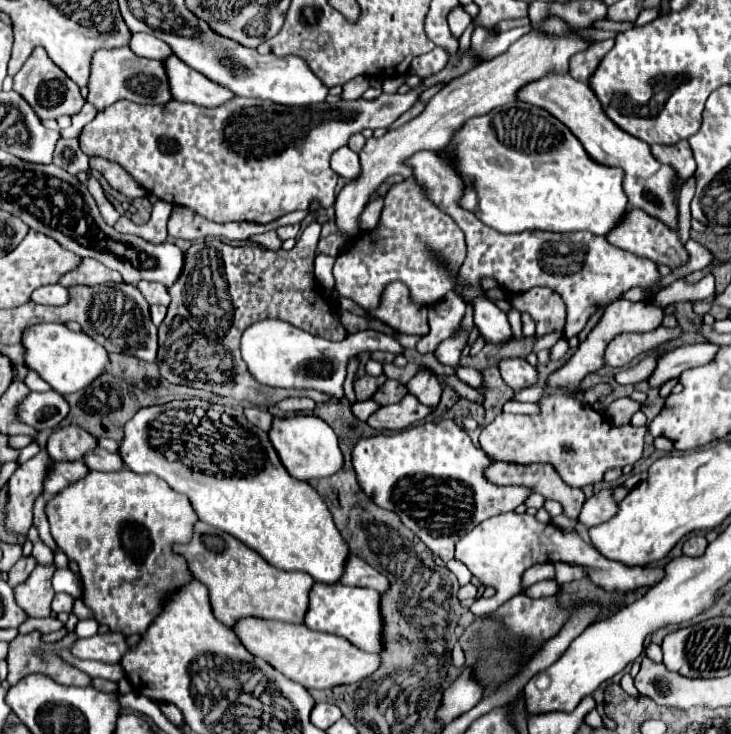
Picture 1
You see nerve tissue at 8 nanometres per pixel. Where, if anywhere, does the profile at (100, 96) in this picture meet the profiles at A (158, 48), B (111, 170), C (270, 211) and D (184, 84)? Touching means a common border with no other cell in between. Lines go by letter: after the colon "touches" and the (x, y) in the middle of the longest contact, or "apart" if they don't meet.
A: touches (142, 56)
B: apart
C: touches (135, 102)
D: touches (167, 79)

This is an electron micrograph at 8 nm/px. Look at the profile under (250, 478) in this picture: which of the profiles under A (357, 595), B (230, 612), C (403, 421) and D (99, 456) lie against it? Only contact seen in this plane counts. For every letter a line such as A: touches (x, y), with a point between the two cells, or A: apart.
A: touches (326, 582)
B: touches (256, 551)
C: apart
D: touches (121, 459)

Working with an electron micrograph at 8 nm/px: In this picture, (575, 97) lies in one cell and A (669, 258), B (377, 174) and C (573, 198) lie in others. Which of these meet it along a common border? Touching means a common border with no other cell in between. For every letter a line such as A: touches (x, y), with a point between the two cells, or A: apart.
A: touches (653, 216)
B: touches (538, 79)
C: touches (581, 144)

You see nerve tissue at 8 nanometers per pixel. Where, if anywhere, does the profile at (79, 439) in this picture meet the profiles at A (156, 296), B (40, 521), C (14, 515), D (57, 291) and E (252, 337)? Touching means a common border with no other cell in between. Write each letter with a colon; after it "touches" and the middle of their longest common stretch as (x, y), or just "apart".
A: apart
B: apart
C: touches (48, 454)
D: apart
E: apart

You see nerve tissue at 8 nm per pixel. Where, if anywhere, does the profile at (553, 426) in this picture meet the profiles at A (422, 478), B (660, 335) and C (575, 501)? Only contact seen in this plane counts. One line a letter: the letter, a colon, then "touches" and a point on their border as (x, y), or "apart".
A: touches (486, 454)
B: touches (626, 332)
C: touches (540, 462)

